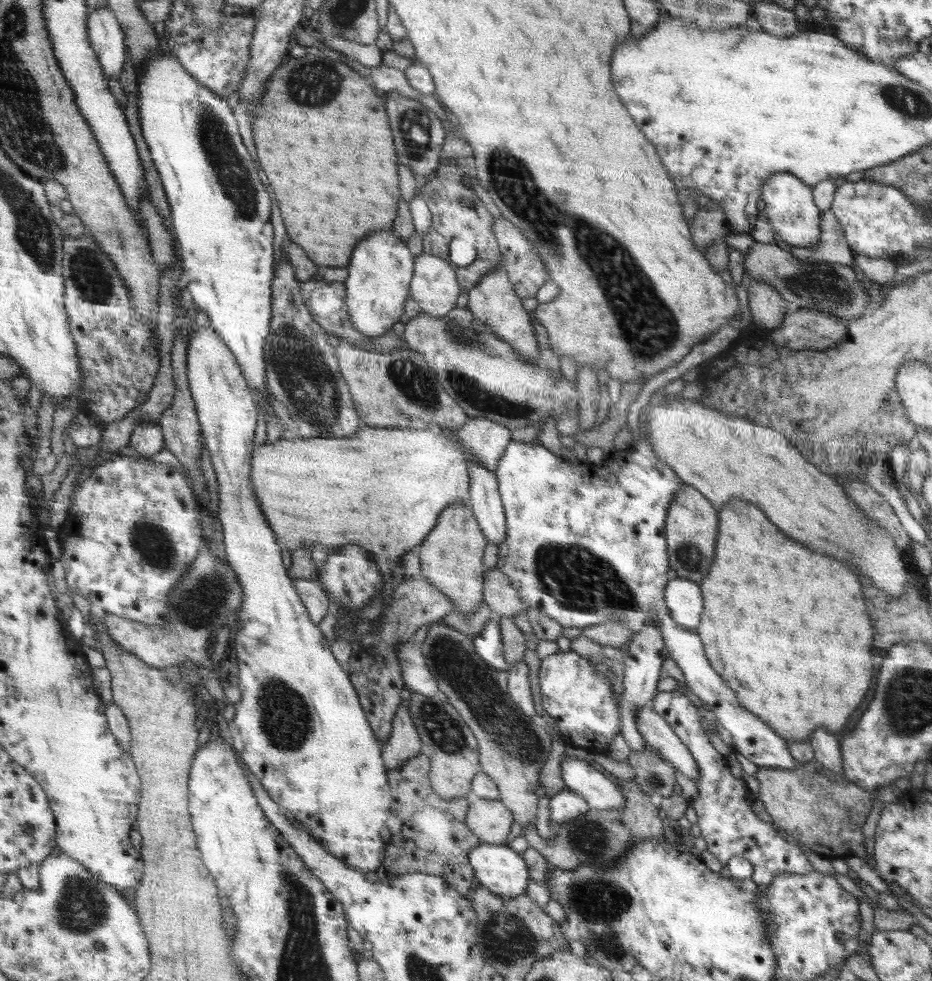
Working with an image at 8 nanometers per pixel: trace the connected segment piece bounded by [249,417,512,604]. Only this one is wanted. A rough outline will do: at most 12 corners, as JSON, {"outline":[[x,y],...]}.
{"outline":[[363,427],[252,452],[290,551],[347,544],[382,574],[495,474],[511,429]]}

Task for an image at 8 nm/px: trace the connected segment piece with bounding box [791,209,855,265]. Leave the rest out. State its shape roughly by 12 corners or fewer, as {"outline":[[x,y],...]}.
{"outline":[[831,209],[814,246],[792,246],[804,264],[851,265],[855,254]]}

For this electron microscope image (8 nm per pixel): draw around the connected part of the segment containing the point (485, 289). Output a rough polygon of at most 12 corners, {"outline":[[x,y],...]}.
{"outline":[[506,269],[468,293],[474,322],[538,364],[530,316]]}

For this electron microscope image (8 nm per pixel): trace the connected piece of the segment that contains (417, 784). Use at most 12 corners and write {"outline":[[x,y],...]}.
{"outline":[[424,754],[390,770],[386,878],[441,876],[466,894],[471,803],[446,800]]}

